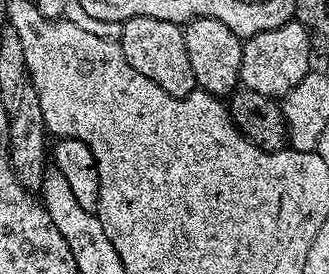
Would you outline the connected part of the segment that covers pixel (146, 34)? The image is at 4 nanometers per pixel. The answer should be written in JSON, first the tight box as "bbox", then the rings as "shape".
{"bbox":[118,17,197,99],"shape":[[[130,17],[124,20],[119,31],[118,42],[122,53],[126,53],[126,61],[130,61],[130,65],[138,69],[142,77],[150,77],[154,85],[158,85],[175,99],[186,97],[197,90],[194,69],[190,69],[190,56],[186,53],[184,29],[181,24],[162,21],[158,17]]]}

